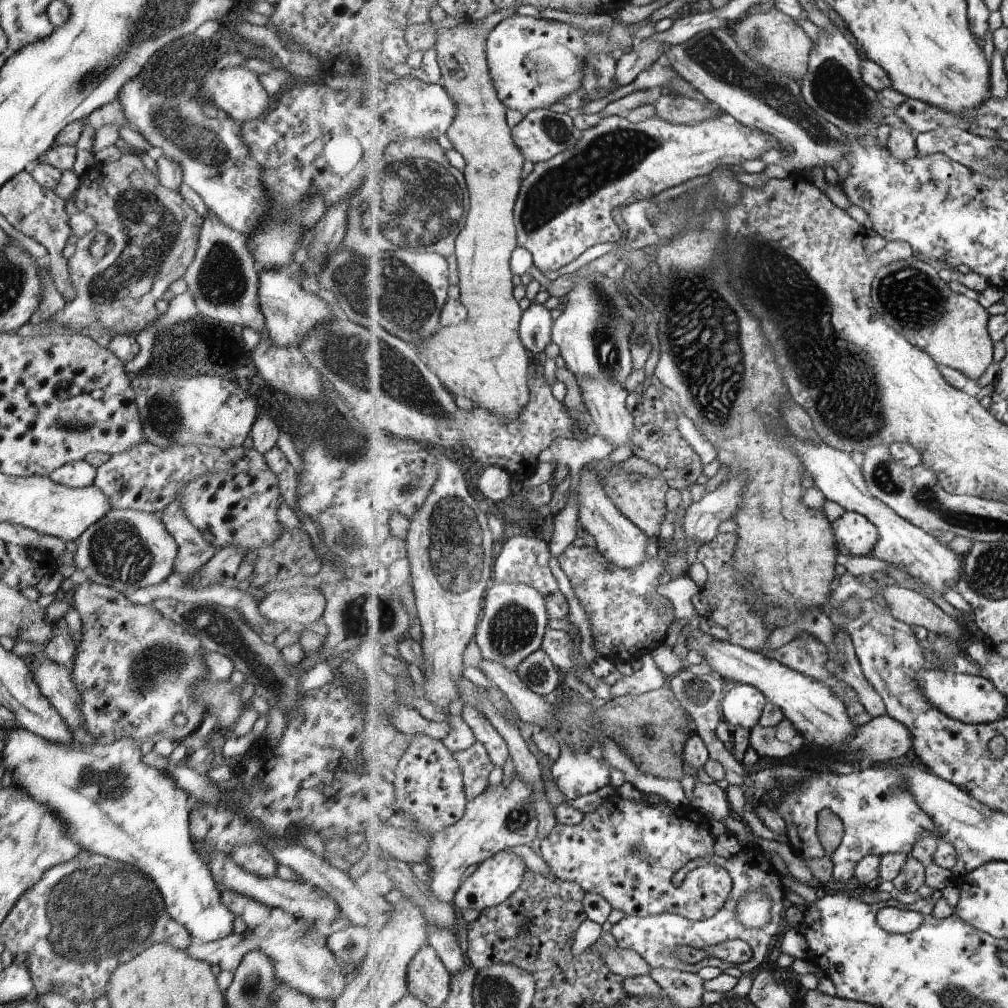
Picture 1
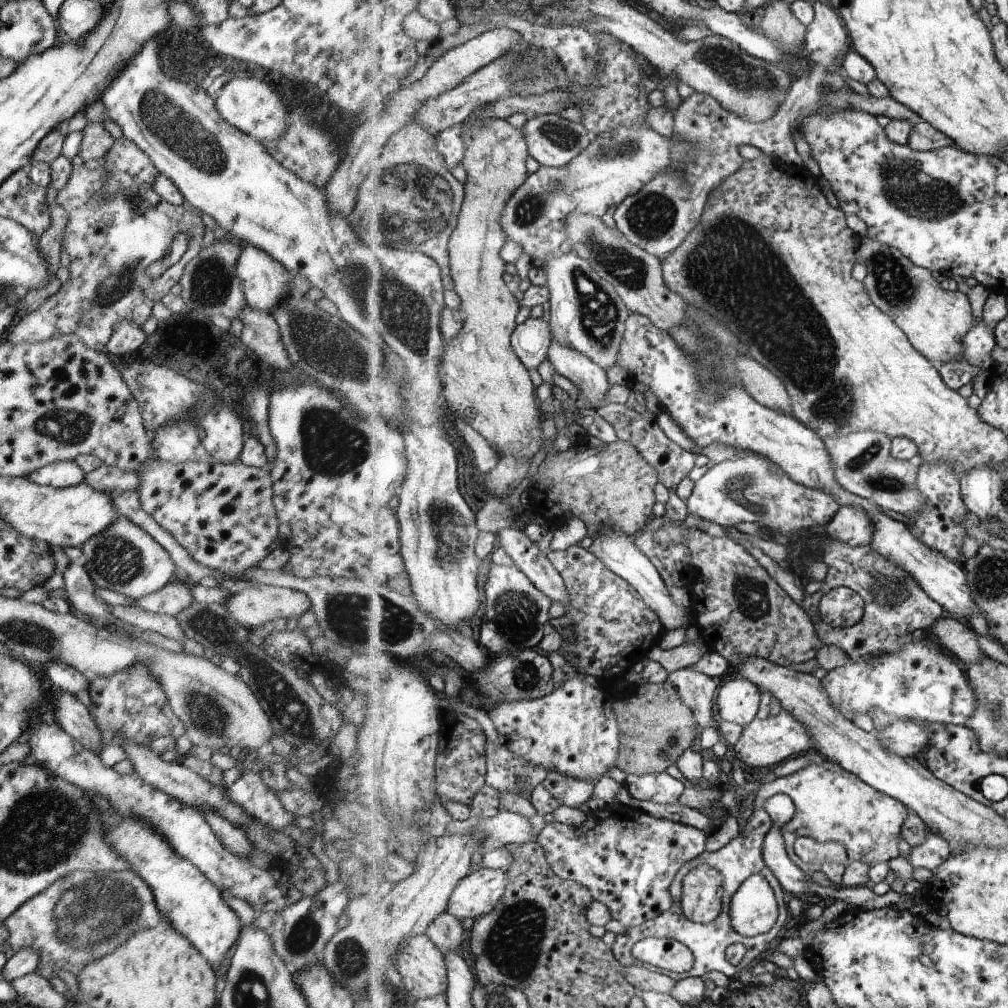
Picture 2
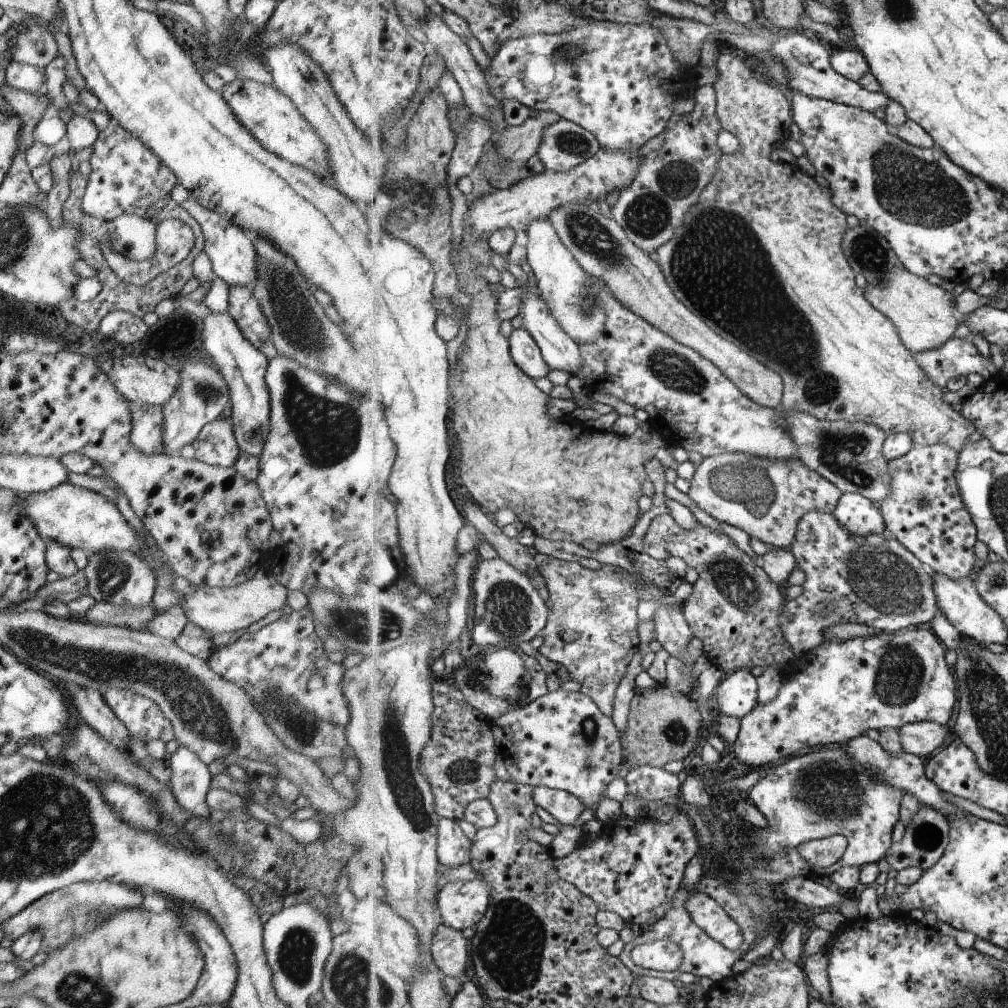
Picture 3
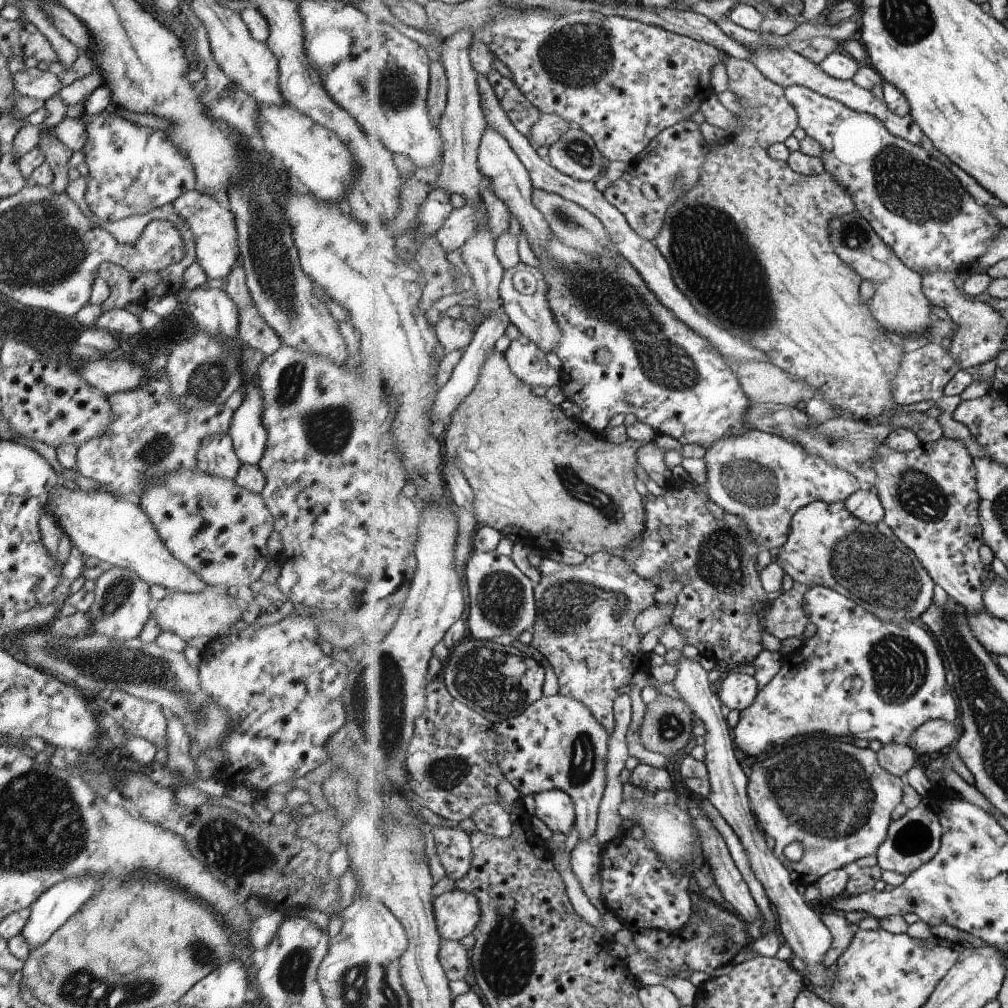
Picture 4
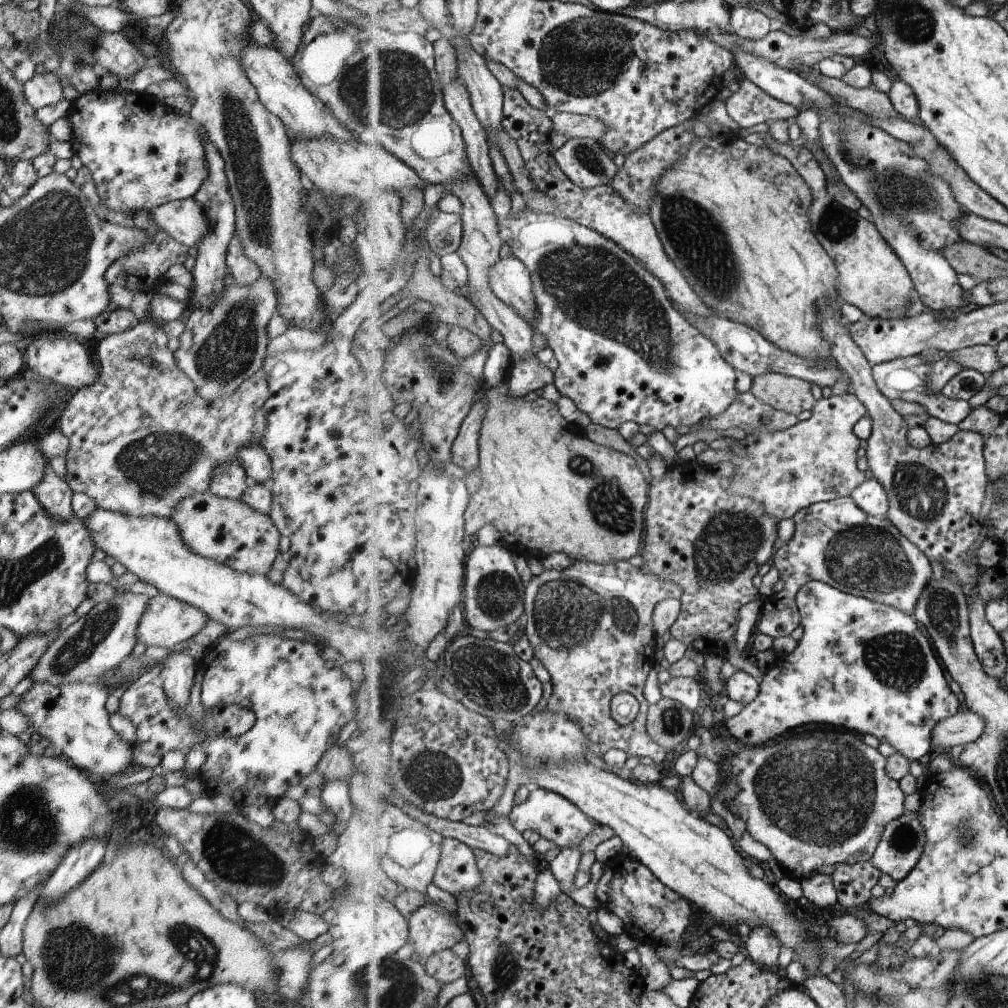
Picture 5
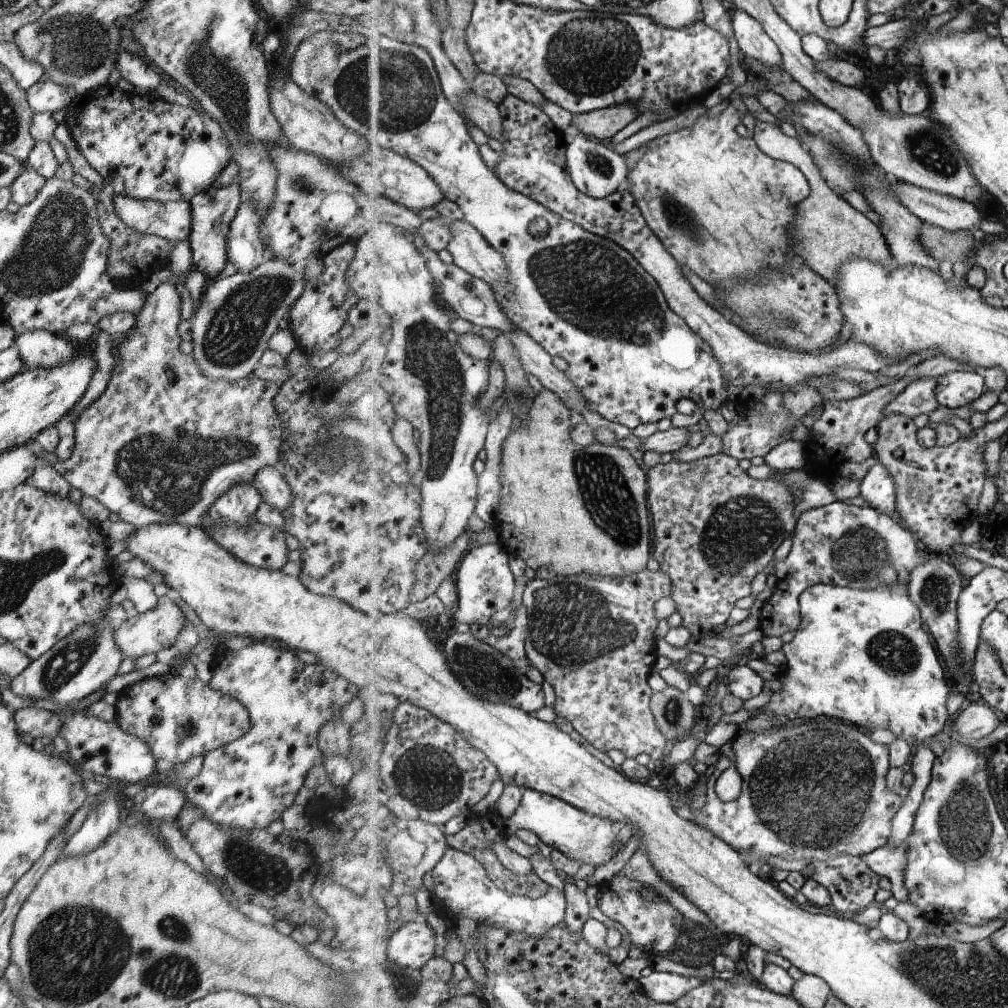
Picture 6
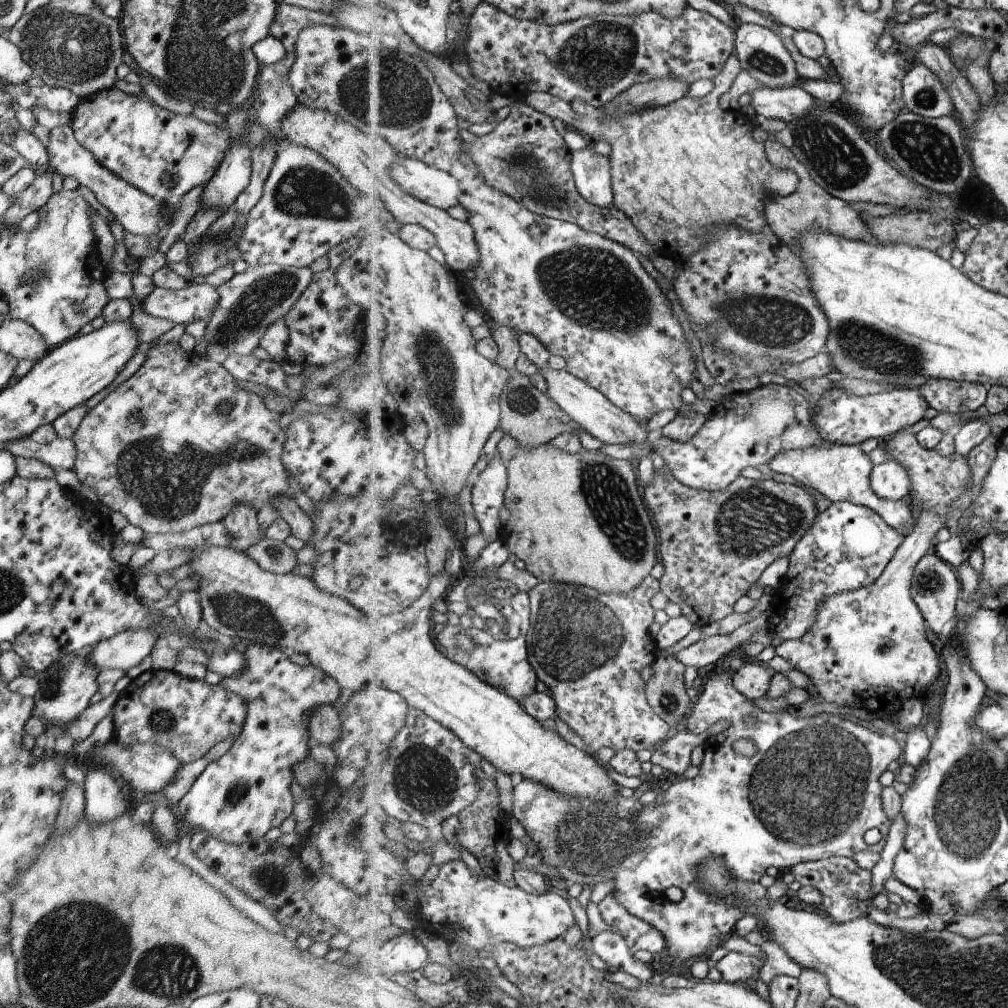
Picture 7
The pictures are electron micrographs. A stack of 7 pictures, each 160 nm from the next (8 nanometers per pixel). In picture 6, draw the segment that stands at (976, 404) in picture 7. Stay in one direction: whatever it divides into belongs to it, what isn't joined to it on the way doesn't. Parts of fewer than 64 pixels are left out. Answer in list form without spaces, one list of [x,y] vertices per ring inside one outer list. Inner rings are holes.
[[[953,371],[938,378],[936,391],[941,405],[961,408],[983,396],[985,380],[981,372]]]

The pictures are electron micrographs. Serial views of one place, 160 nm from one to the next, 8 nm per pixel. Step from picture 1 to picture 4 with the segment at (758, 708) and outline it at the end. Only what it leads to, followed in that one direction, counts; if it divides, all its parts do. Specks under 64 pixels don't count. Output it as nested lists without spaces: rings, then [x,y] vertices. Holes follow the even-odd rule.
[[[731,672],[723,680],[718,695],[729,709],[741,712],[756,701],[759,691],[758,680],[755,676]]]

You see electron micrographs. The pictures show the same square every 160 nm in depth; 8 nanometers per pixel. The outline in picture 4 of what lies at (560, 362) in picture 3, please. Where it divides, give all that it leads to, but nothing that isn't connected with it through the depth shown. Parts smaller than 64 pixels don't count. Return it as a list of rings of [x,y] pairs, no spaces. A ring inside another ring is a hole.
[[[519,263],[509,270],[505,270],[500,284],[501,302],[512,323],[523,335],[527,335],[535,341],[545,352],[555,352],[560,346],[564,332],[560,327],[556,314],[548,297],[549,287],[545,278],[545,272],[540,266],[531,267]]]

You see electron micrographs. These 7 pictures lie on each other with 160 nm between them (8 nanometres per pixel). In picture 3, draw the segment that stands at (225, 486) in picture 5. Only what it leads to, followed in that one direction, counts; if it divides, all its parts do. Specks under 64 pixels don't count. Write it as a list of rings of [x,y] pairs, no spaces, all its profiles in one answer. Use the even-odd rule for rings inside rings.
[[[223,417],[204,424],[192,446],[193,458],[211,466],[231,467],[239,454],[230,421]]]

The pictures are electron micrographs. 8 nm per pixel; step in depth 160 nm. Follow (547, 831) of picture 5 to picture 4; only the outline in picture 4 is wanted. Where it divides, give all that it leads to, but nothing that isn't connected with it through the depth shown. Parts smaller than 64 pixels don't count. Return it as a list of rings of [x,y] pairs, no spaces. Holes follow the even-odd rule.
[[[550,789],[533,797],[535,816],[552,832],[562,832],[568,836],[576,826],[576,804],[572,796],[561,789]]]

